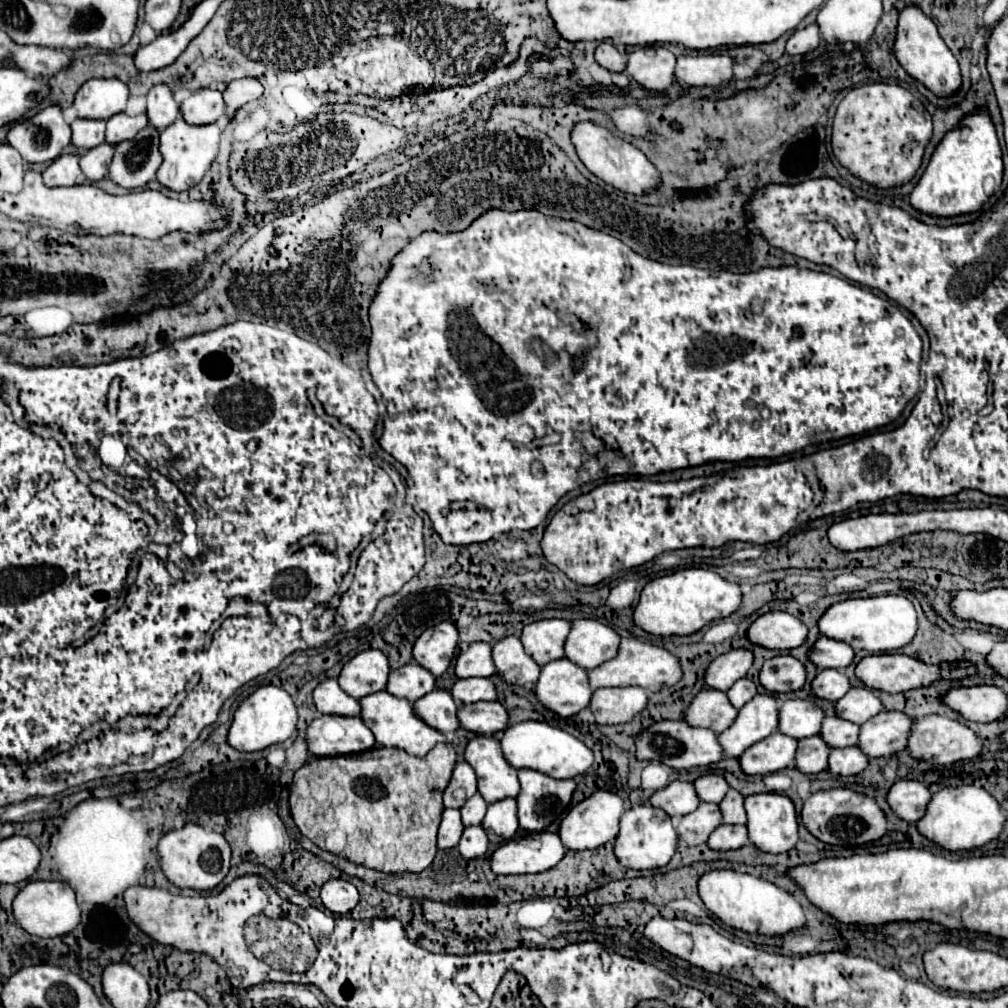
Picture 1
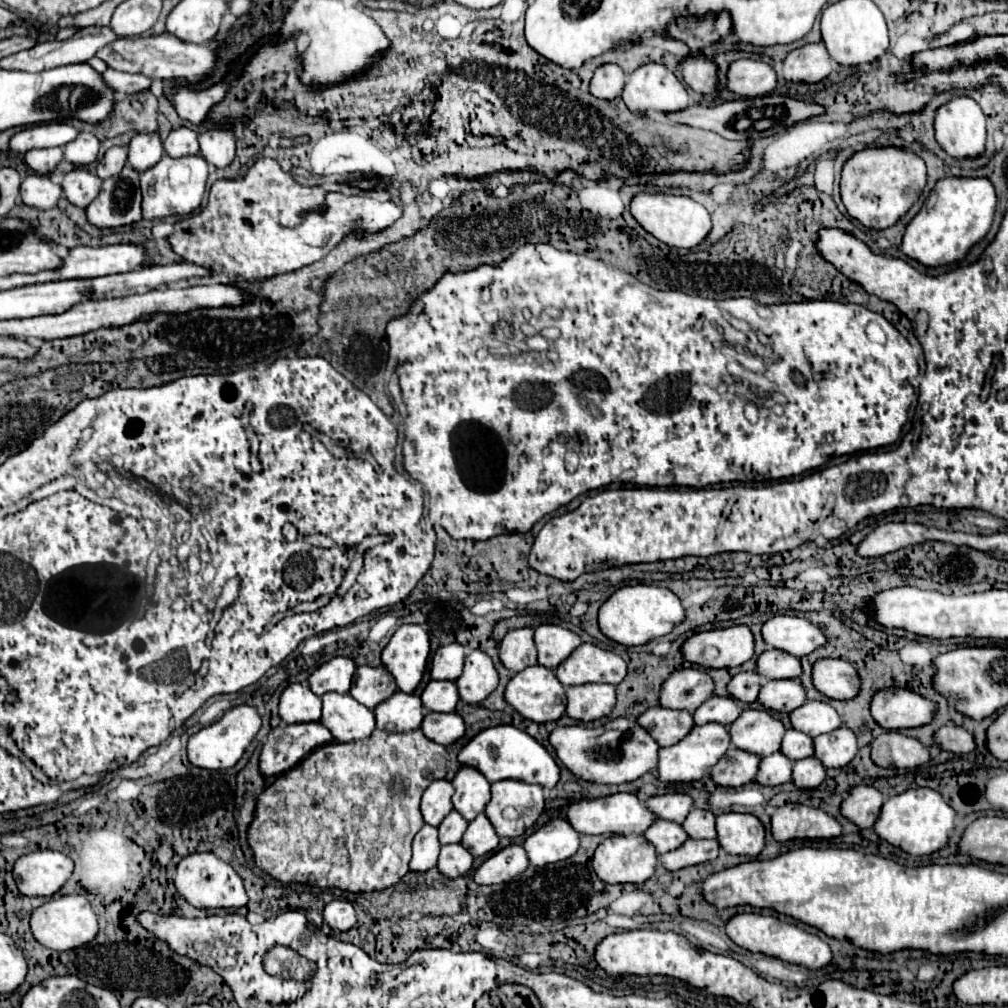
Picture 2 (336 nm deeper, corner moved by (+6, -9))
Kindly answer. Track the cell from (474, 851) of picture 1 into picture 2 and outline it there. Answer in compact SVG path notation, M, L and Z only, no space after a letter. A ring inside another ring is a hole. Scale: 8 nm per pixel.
M461 844L441 846L437 870L447 878L457 878L469 872L473 866L473 856Z

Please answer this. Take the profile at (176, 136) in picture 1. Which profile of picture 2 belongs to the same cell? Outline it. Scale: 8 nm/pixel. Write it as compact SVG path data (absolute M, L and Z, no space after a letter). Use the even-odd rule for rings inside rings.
M165 154L153 168L141 174L141 192L143 192L141 214L145 220L191 214L201 206L205 188L207 188L207 162L201 156L169 158Z

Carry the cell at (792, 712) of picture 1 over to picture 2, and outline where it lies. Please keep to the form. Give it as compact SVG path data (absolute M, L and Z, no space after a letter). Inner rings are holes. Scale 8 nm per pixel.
M745 710L731 726L731 744L739 750L747 750L757 756L779 752L785 726L771 718L767 710Z

